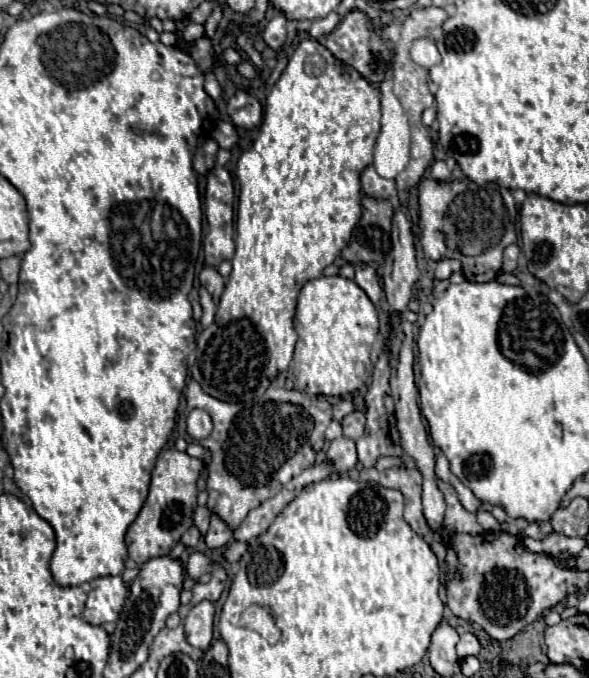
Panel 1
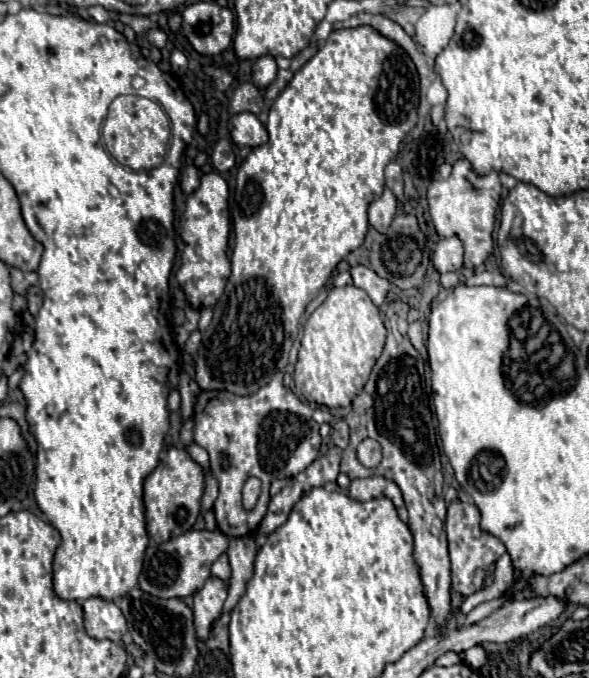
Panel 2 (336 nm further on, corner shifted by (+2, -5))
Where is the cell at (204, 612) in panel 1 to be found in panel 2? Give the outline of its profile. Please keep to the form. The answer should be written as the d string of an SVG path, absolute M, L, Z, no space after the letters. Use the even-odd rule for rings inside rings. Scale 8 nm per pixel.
M208 578L206 584L194 594L194 630L196 640L206 642L206 638L212 632L214 622L222 614L222 606L226 600L226 586L218 578Z

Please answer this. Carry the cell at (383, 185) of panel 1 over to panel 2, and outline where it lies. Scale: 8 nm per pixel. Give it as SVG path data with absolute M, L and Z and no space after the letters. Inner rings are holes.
M384 188L382 196L376 198L370 208L368 208L368 218L370 218L370 224L378 230L378 232L386 232L386 228L390 226L392 218L394 218L394 212L396 212L396 198L392 194L390 188Z

